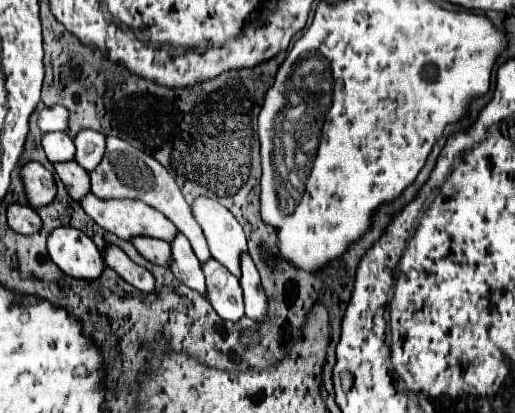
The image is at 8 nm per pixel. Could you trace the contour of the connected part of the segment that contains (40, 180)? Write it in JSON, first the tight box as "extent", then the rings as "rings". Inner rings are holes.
{"extent":[21,162,55,208],"rings":[[[27,162],[21,168],[21,182],[25,186],[27,202],[33,208],[47,206],[55,198],[55,180],[49,170],[45,170],[39,162]]]}

